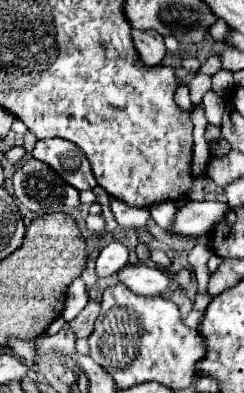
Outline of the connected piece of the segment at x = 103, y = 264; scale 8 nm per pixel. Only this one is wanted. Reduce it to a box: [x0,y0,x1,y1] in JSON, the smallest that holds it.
[96,240,130,278]

